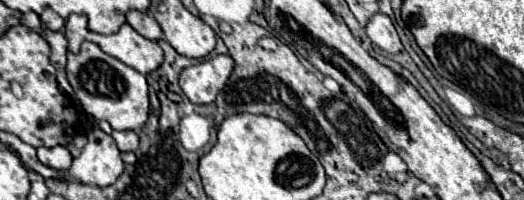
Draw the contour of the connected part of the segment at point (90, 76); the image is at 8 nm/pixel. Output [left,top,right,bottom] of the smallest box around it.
[65,41,149,131]

